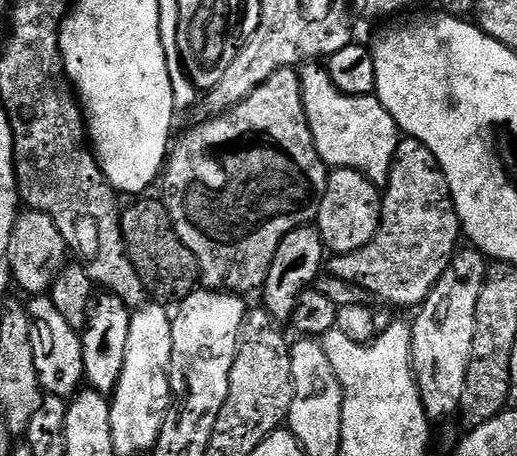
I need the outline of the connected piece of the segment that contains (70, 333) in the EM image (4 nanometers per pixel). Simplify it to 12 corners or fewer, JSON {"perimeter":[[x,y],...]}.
{"perimeter":[[51,296],[26,308],[34,367],[50,397],[85,384],[81,334]]}

